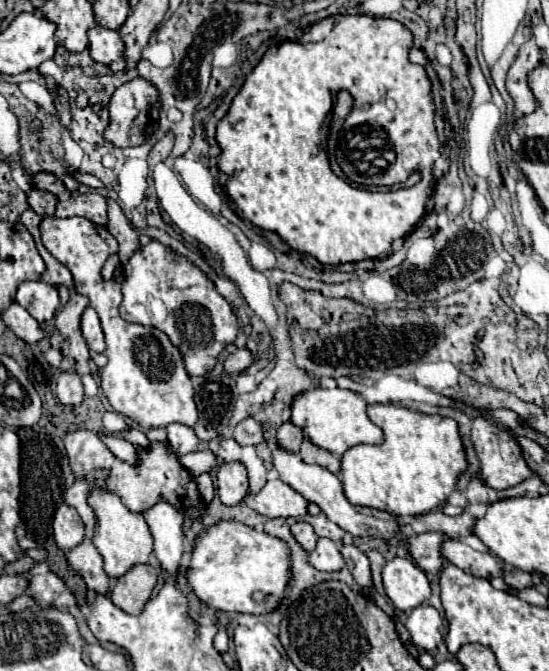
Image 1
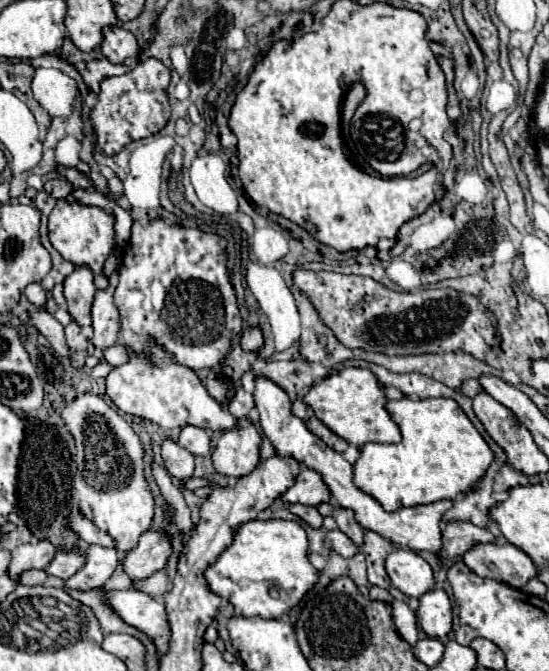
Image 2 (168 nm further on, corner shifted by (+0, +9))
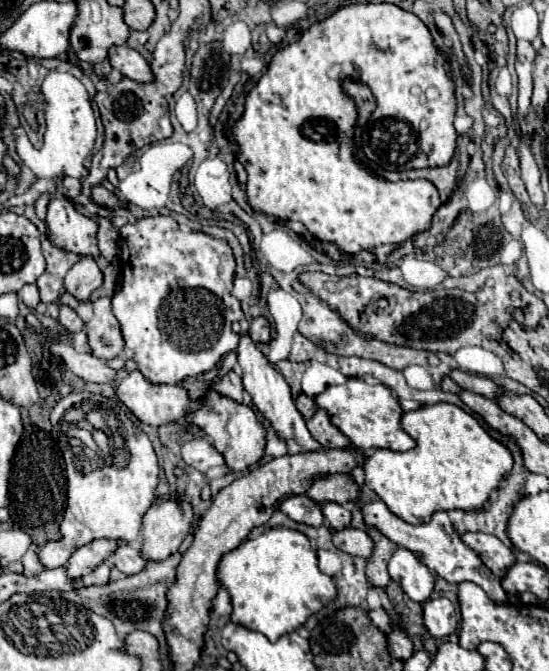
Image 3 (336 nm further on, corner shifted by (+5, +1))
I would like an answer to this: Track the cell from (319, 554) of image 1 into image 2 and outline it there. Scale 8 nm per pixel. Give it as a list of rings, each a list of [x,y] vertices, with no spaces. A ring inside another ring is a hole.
[[[330,530],[324,540],[324,546],[332,552],[338,552],[338,556],[346,556],[346,558],[350,558],[358,552],[358,548],[352,544],[352,540],[346,534],[342,534],[340,530]]]

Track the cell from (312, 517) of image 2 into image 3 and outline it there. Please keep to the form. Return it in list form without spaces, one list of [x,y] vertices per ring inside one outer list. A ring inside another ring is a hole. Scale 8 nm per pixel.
[[[305,494],[291,496],[289,500],[283,500],[279,510],[285,512],[295,522],[303,522],[303,524],[309,524],[309,526],[315,526],[315,528],[323,524],[321,506],[313,504],[313,500],[309,500],[309,496],[305,496]]]

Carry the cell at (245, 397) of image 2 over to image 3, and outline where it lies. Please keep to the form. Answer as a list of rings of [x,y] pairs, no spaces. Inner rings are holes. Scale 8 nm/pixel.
[[[227,372],[225,376],[217,378],[213,382],[213,388],[223,394],[223,396],[229,396],[233,398],[235,402],[243,402],[243,384],[241,384],[241,376],[237,372]]]

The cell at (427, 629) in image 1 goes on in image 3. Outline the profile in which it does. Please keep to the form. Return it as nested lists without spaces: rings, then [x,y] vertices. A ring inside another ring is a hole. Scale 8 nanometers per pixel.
[[[435,598],[423,604],[423,618],[433,638],[445,638],[457,630],[455,606],[447,598]]]

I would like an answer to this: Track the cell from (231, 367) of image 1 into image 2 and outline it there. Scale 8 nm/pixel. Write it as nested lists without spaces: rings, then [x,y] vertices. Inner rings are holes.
[[[246,328],[246,330],[242,332],[242,338],[240,338],[242,350],[246,350],[246,352],[256,352],[256,350],[262,348],[262,344],[264,344],[264,340],[262,340],[260,328]]]

